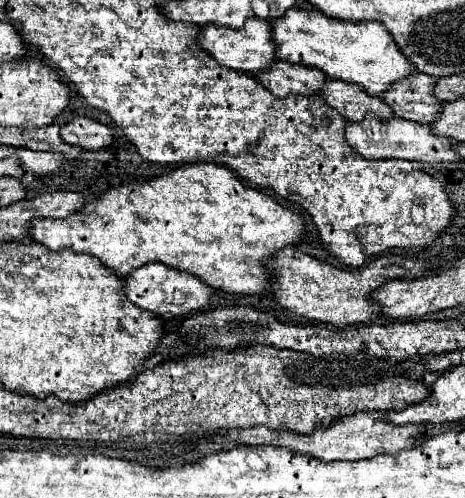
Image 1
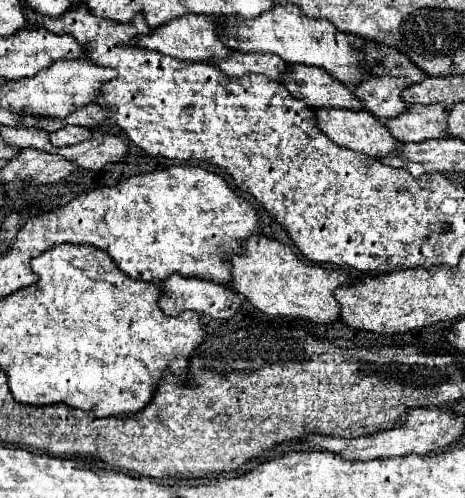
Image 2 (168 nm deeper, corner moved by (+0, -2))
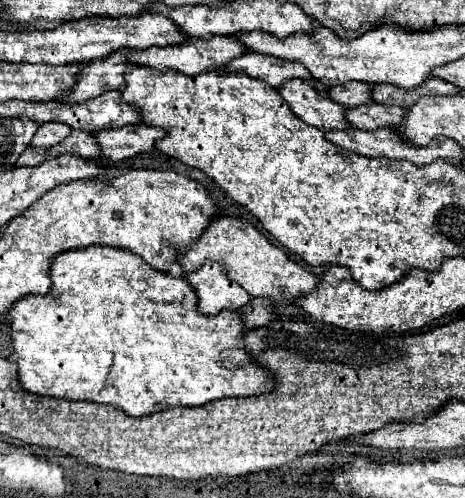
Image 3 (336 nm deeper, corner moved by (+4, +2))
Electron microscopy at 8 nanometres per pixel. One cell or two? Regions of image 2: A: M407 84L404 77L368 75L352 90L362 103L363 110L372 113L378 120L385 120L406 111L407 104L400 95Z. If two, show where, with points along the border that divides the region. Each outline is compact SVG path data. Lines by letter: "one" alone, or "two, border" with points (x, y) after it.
A: one

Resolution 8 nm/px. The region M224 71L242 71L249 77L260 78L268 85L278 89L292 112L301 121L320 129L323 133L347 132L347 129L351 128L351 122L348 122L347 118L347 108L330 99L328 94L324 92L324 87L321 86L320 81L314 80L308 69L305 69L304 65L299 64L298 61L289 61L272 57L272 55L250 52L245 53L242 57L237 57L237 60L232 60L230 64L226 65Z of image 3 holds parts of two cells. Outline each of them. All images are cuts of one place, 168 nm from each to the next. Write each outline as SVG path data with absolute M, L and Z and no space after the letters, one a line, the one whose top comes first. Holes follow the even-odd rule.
M257 52L245 53L244 56L237 57L237 60L232 60L230 64L226 65L224 71L242 71L249 77L260 78L276 89L282 87L287 81L301 79L317 90L324 91L320 81L314 80L304 65L299 64L298 61L279 59L272 55L263 55Z
M292 79L279 87L278 91L301 121L320 129L323 133L347 132L347 129L351 128L347 108L306 81Z

